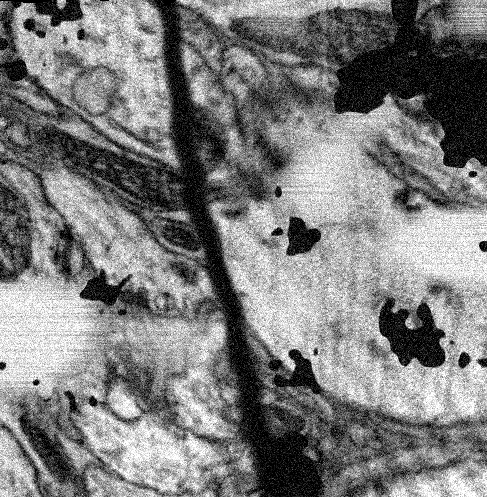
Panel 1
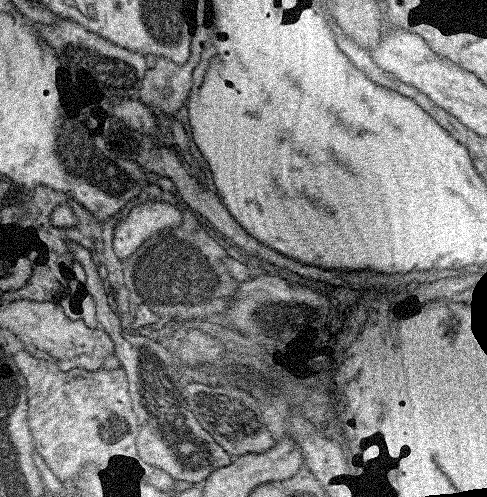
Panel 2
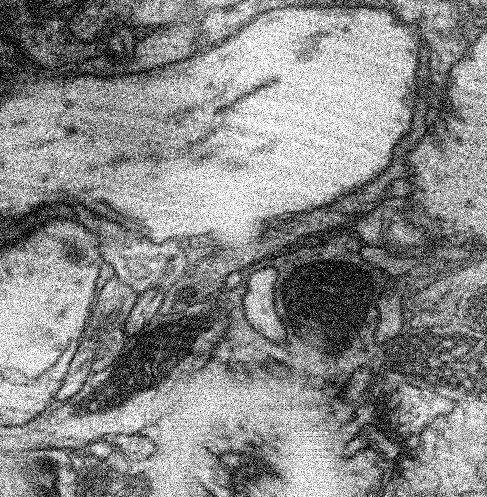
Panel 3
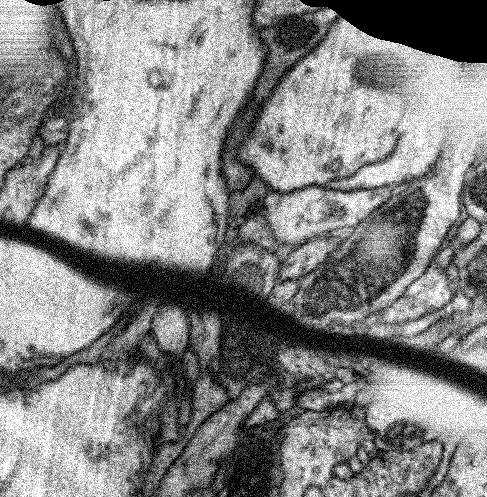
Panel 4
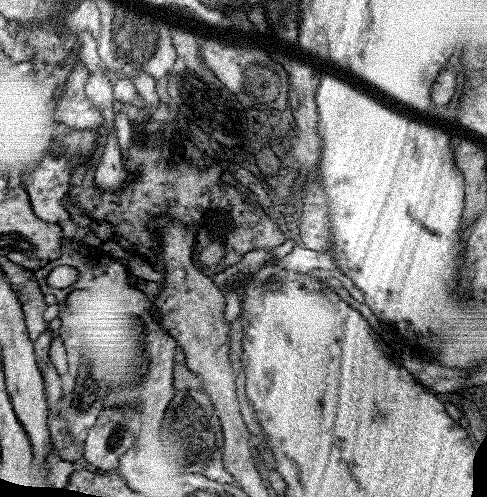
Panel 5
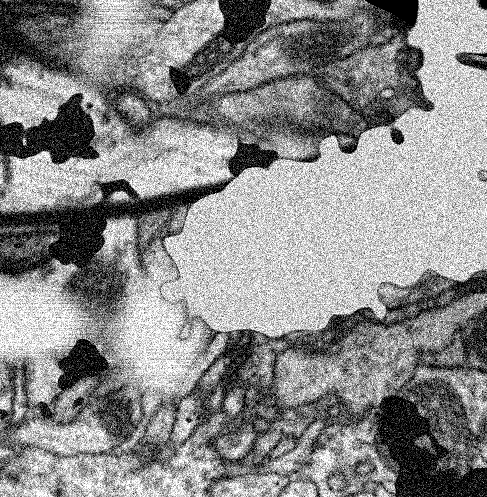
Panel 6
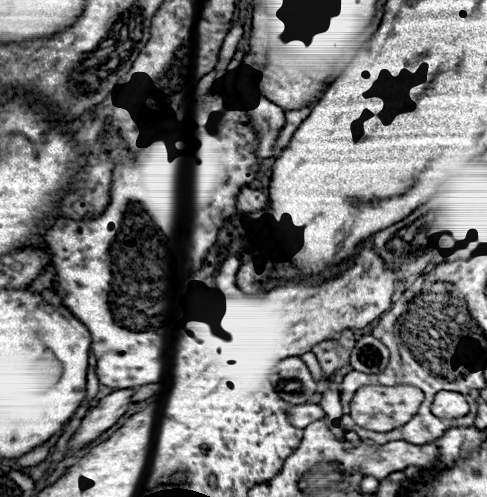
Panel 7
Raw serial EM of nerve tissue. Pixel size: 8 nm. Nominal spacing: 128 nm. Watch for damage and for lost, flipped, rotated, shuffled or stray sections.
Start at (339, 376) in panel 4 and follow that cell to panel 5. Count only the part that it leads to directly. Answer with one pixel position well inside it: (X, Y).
(103, 230)

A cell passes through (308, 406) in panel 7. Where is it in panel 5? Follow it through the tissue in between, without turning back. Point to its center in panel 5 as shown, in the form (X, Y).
(46, 181)

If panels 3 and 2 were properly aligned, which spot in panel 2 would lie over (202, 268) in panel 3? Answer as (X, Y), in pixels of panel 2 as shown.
(155, 150)

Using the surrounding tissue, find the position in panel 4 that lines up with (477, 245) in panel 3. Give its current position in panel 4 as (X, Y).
(123, 480)

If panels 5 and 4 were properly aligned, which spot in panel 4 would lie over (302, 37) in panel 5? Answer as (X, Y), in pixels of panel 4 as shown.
(236, 157)

